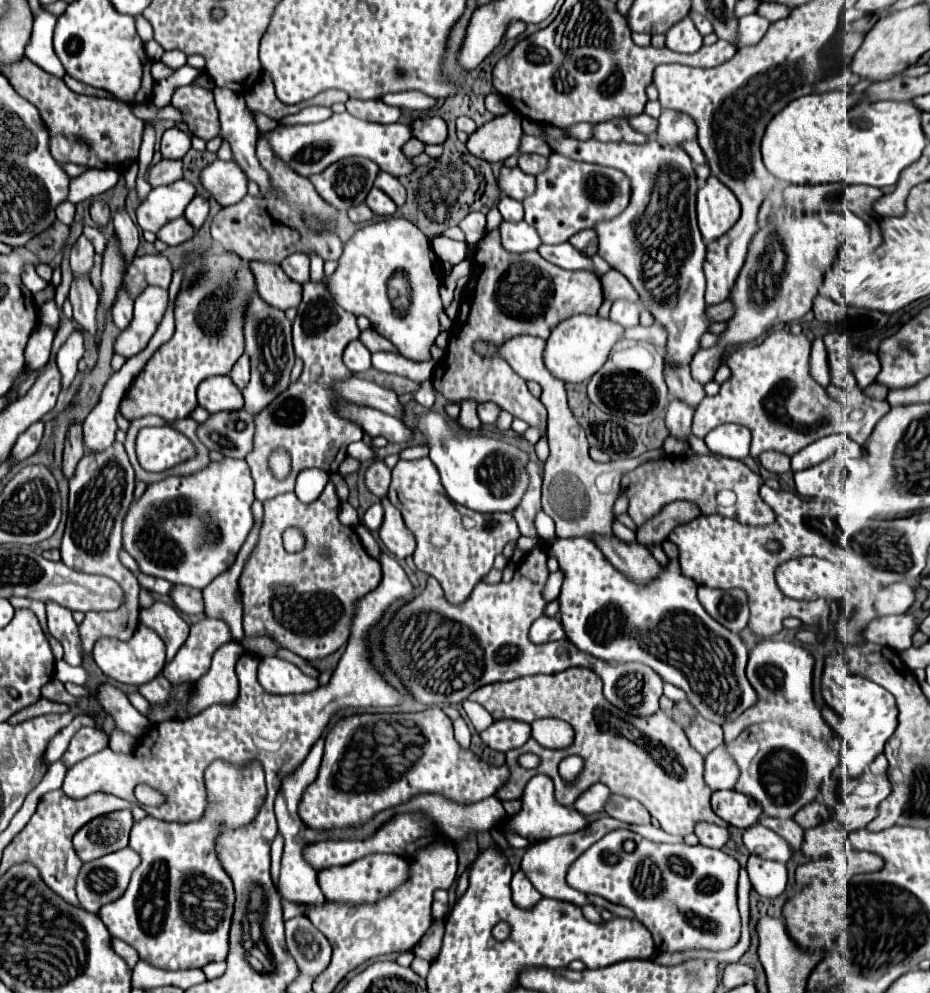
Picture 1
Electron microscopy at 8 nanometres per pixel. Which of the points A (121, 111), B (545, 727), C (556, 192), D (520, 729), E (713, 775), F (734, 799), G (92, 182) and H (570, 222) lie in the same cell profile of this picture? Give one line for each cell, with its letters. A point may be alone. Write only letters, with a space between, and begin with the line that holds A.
A
B
C H
D
E
F
G

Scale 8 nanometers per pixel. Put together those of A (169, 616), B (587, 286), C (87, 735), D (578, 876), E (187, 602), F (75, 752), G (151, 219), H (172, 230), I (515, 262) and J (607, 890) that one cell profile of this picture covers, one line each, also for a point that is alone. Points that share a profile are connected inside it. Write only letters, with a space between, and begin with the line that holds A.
A
B I
C F
D J
E
G
H

